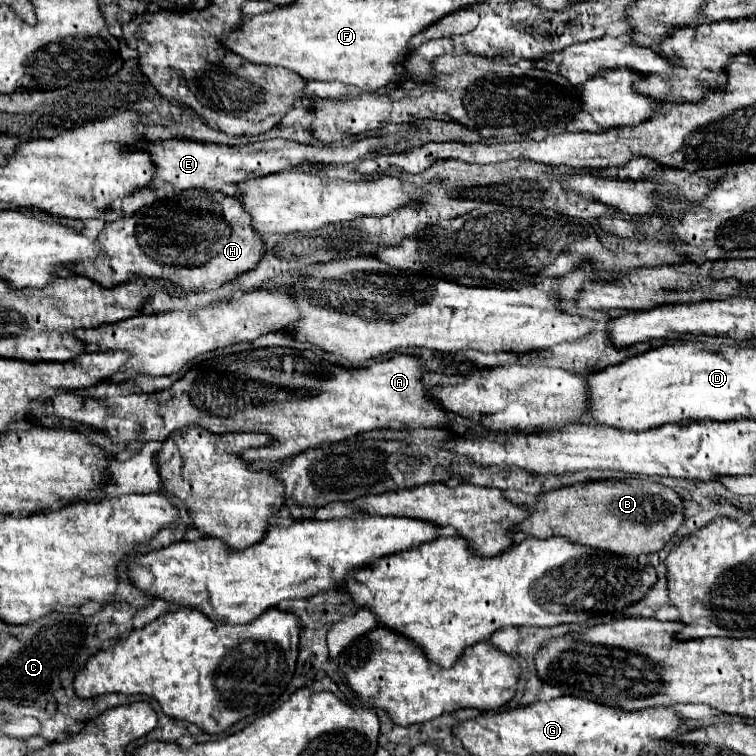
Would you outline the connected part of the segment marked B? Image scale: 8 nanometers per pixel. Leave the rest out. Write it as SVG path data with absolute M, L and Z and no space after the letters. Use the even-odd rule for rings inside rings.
M648 478L598 480L570 484L542 494L530 508L530 520L522 522L522 532L536 538L564 536L570 542L586 544L620 556L654 554L662 550L684 524L684 500L672 488Z

